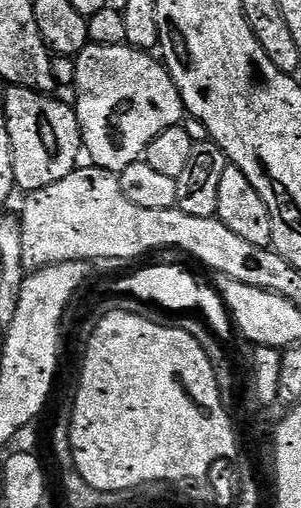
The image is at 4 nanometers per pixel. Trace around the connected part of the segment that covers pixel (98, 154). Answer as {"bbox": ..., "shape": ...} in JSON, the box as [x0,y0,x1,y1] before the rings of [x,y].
{"bbox":[75,45,186,173],"shape":[[[90,45],[76,56],[77,103],[75,110],[81,126],[81,142],[87,155],[90,155],[92,166],[101,167],[105,171],[120,173],[127,165],[138,162],[144,156],[147,145],[163,133],[163,129],[171,129],[182,122],[181,115],[186,114],[179,89],[169,75],[160,58],[147,51],[139,51],[135,47],[122,45],[119,47],[98,47]]]}

